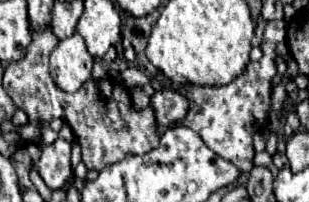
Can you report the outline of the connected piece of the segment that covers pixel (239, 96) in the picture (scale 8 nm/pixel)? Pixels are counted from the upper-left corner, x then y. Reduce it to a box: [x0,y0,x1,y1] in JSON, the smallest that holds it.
[181,20,285,184]

